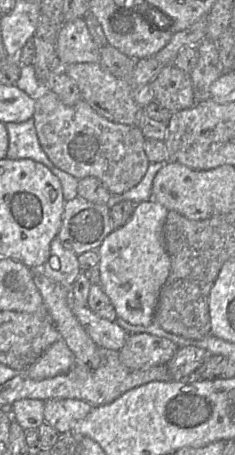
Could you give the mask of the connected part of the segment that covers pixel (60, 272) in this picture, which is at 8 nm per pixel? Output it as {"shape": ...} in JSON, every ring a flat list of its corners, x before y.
{"shape":[[57,236,50,243,48,259,39,270,33,271,67,288,71,287,81,273,78,255,66,248]]}

